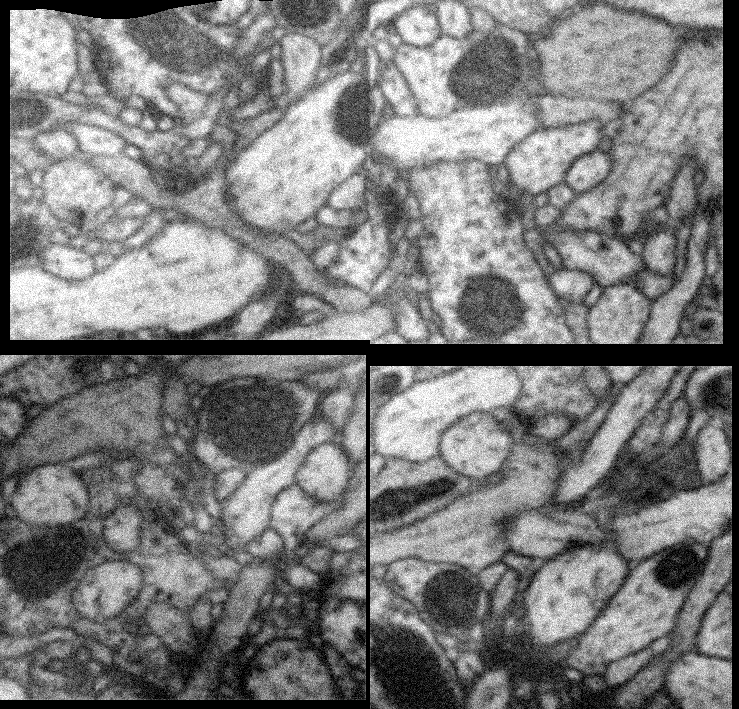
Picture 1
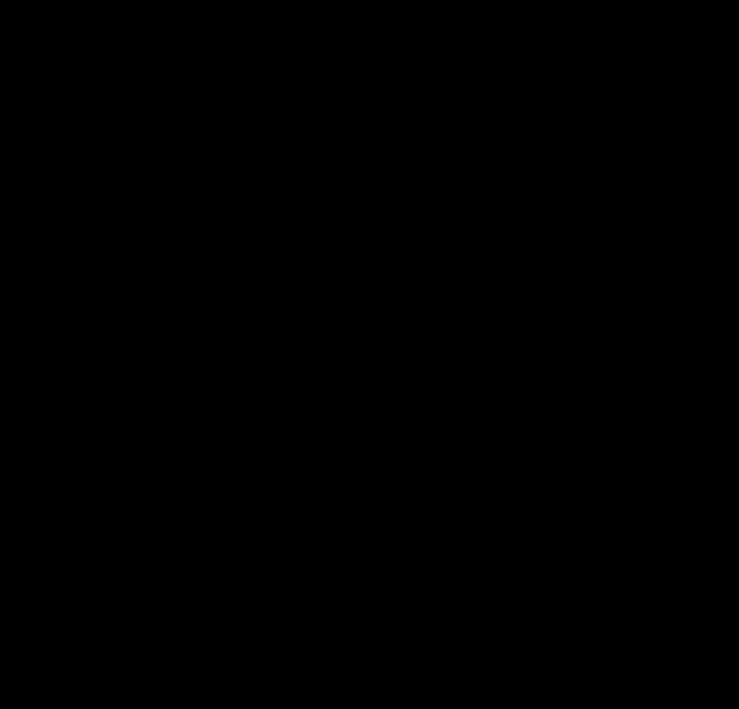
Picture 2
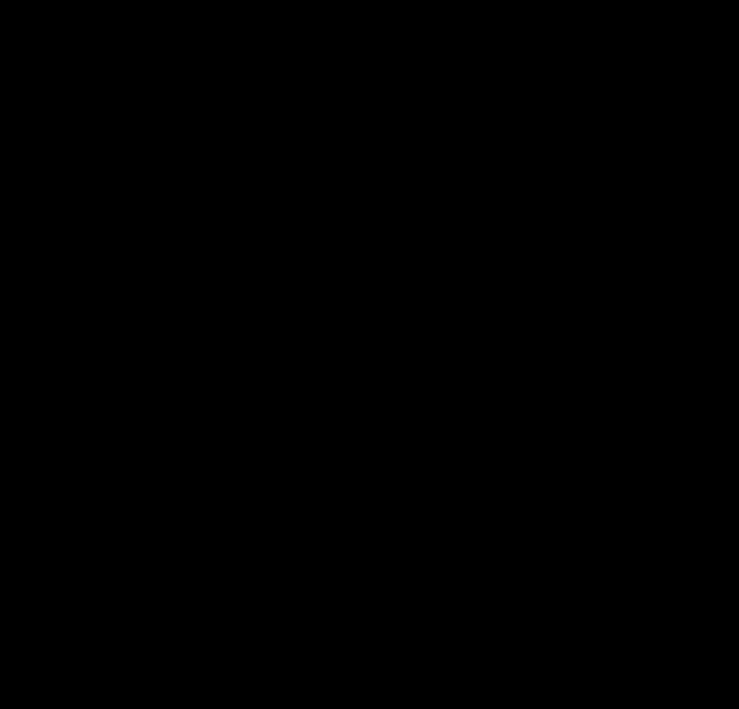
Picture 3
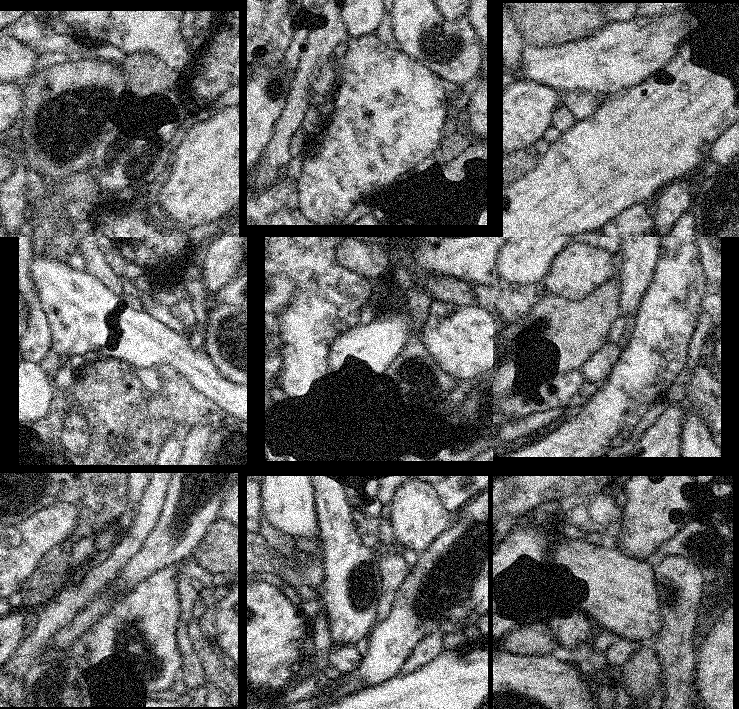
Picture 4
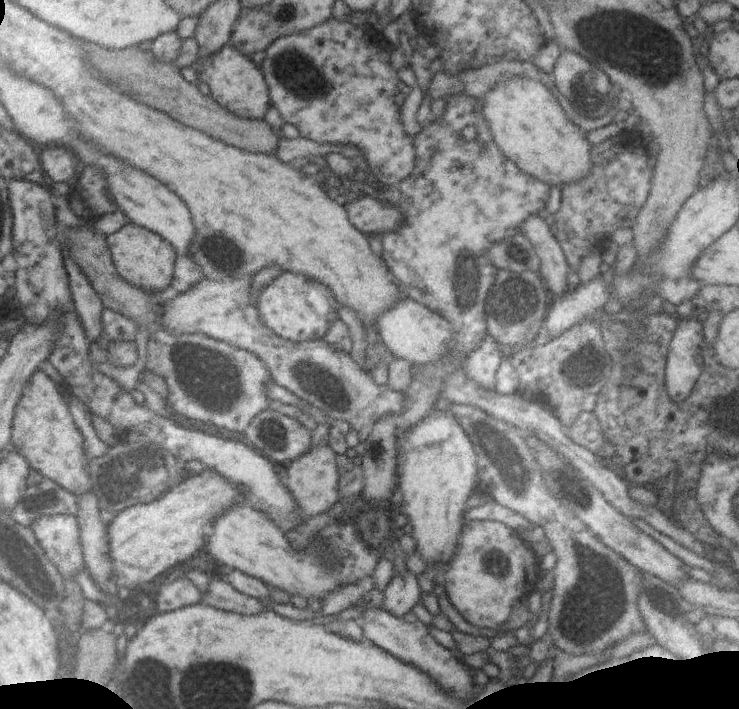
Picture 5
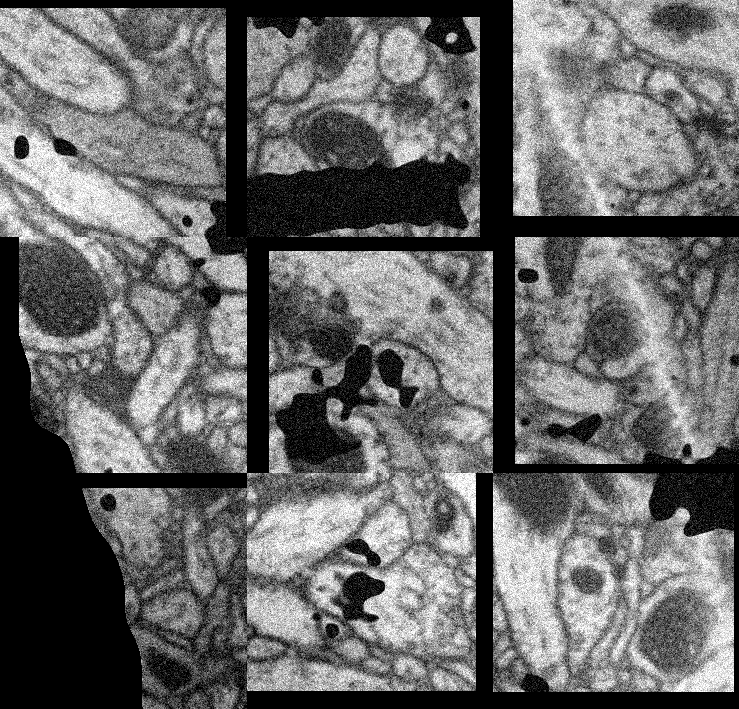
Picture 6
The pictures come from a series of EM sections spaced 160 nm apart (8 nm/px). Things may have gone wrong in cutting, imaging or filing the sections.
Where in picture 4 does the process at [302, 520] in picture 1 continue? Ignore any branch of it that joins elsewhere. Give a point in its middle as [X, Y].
[83, 316]

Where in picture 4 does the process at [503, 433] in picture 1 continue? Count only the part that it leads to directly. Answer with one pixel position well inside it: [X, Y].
[466, 341]

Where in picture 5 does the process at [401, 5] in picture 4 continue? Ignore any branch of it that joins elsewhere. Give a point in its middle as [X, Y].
[305, 1]

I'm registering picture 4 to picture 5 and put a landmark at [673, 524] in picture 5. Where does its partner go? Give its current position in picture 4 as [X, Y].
[60, 579]

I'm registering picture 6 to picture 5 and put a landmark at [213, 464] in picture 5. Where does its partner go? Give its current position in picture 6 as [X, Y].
[284, 507]

